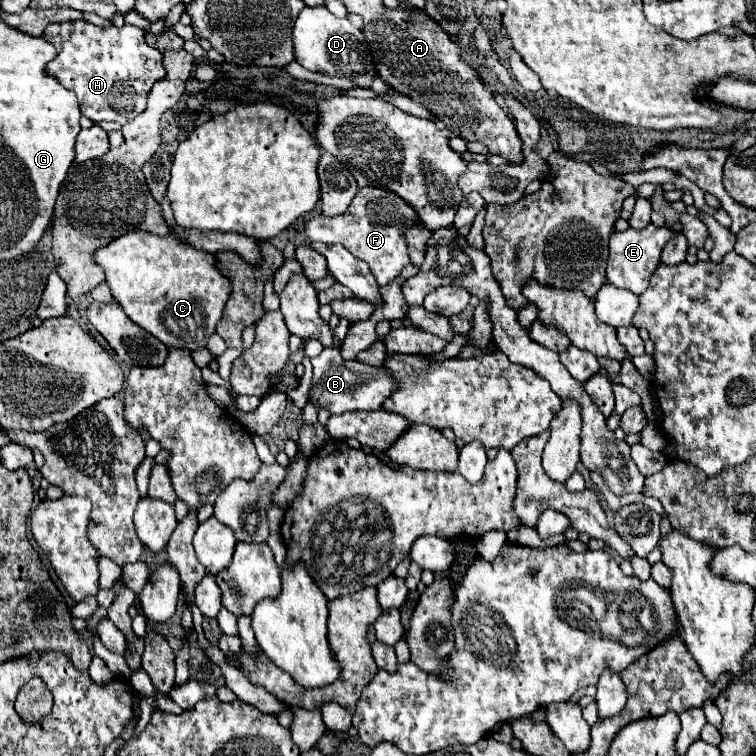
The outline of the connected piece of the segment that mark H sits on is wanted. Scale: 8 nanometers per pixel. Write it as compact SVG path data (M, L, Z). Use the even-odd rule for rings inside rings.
M87 20L61 22L61 24L49 24L43 32L43 38L49 40L57 50L57 58L49 62L47 72L53 74L67 90L75 92L81 106L81 114L95 124L97 122L125 124L137 118L147 106L147 96L151 92L151 86L165 76L165 68L161 64L161 52L145 42L145 32L141 28L131 24L125 24L123 28L115 28L115 26L101 28Z

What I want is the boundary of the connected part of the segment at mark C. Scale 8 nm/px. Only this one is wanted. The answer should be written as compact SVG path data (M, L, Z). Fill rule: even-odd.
M127 232L125 236L113 240L105 248L99 248L95 252L95 260L105 268L107 284L111 288L113 298L119 300L121 308L135 324L145 328L163 344L173 348L187 348L191 352L203 348L209 336L215 332L215 324L221 318L221 312L233 288L229 278L223 276L217 268L217 258L213 254L185 244L183 240L175 238L175 234L165 238L149 232Z

